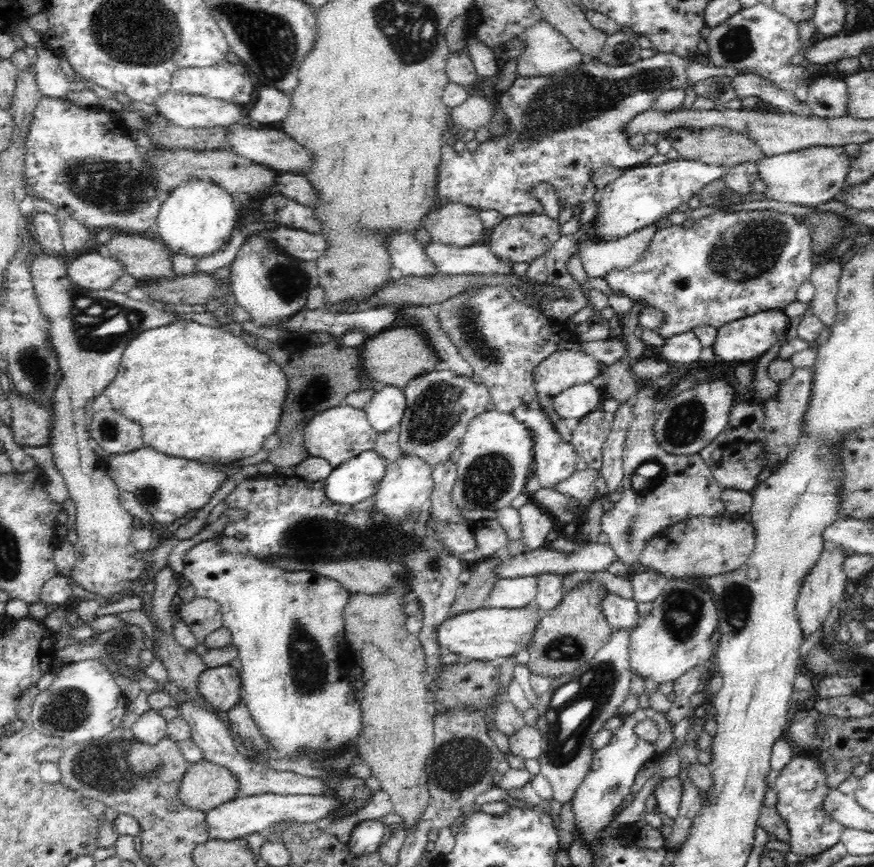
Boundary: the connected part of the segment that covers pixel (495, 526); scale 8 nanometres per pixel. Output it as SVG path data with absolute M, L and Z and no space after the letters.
M482 520L472 529L477 543L476 550L481 559L505 550L510 542L506 532L496 520Z

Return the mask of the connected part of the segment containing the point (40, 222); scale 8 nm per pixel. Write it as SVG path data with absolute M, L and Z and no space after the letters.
M46 212L32 215L31 230L42 249L52 255L64 255L63 234L54 215Z

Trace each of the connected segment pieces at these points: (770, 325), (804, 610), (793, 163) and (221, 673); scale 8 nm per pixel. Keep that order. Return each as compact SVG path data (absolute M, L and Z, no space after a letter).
M783 309L757 312L752 316L742 317L740 320L734 320L734 322L718 328L716 340L711 347L715 356L720 360L730 360L730 362L739 364L746 360L752 360L752 358L761 358L774 344L778 344L780 340L784 341L789 326L790 317L784 313Z
M826 543L818 556L818 560L803 578L802 588L799 588L796 611L800 628L805 636L816 632L818 628L822 628L824 620L832 612L832 609L838 607L847 598L846 587L850 580L842 569L847 559L848 554L842 544Z
M811 146L776 156L764 155L755 165L760 180L766 183L767 188L763 192L766 198L821 208L843 190L851 160L843 146Z
M230 665L207 668L198 676L198 693L221 711L234 708L244 693L241 673Z

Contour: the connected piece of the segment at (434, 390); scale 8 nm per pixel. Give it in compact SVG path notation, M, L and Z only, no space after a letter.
M445 366L414 377L404 392L407 409L398 426L398 447L402 456L418 456L431 468L455 457L468 425L486 411L487 404L491 402L491 396L482 383L476 384Z

